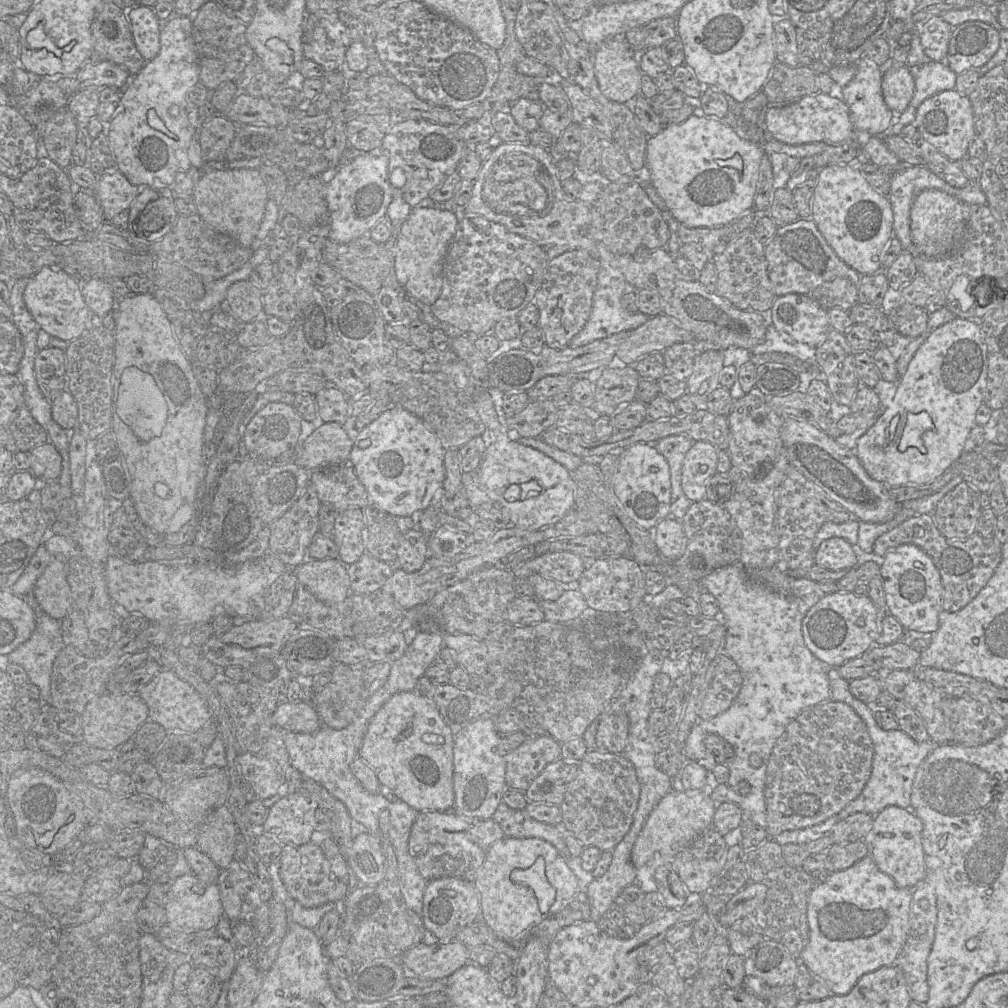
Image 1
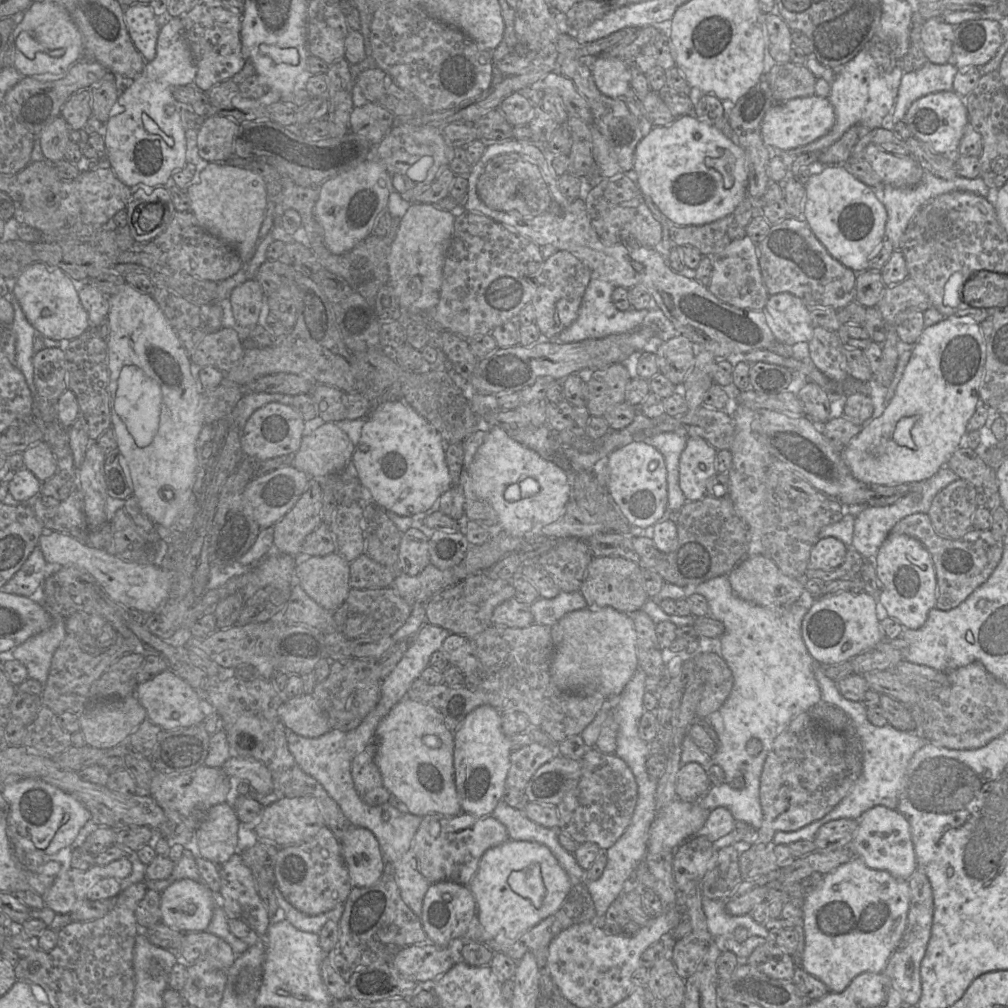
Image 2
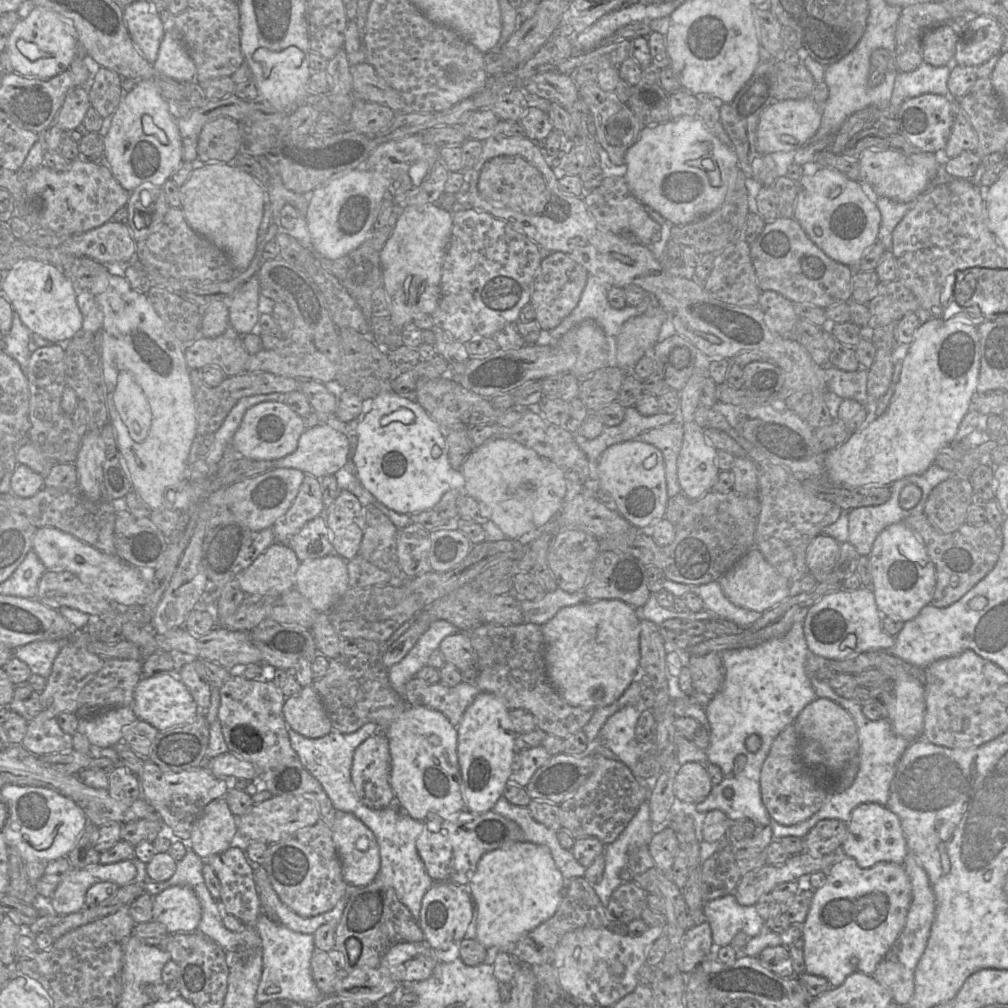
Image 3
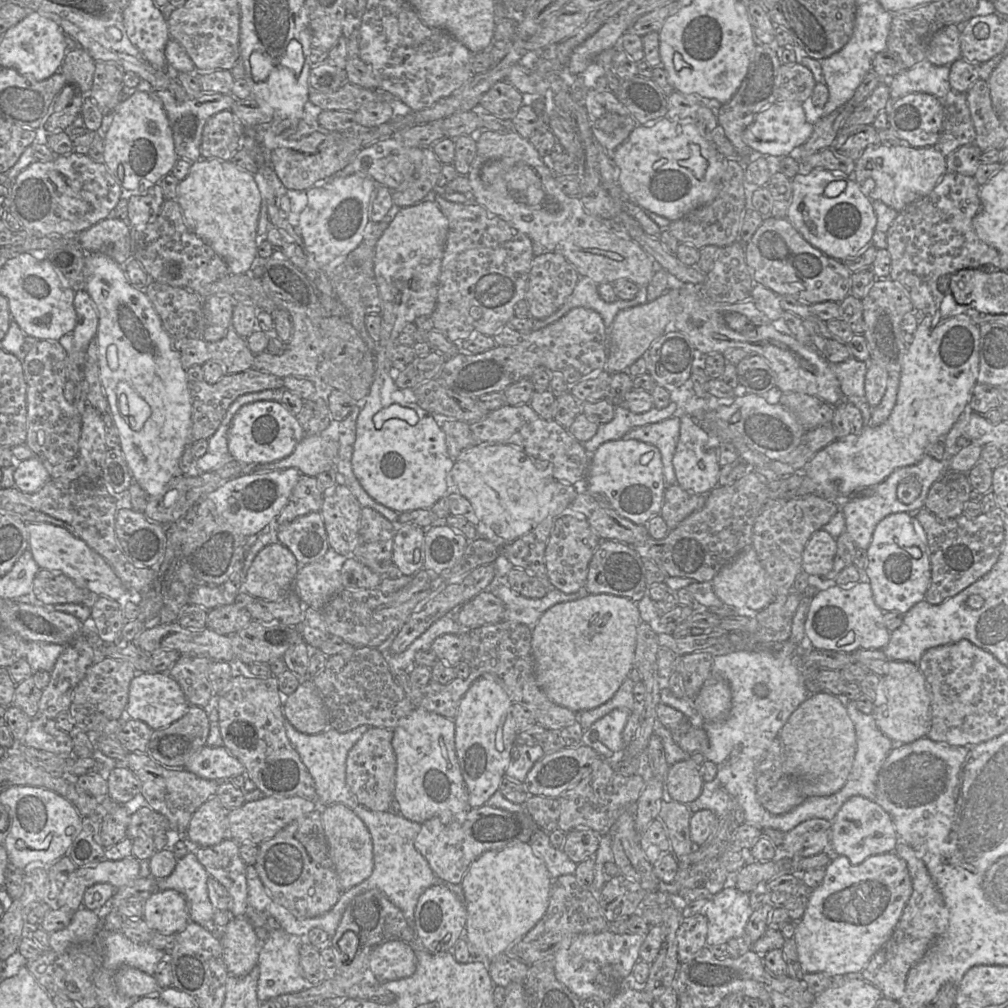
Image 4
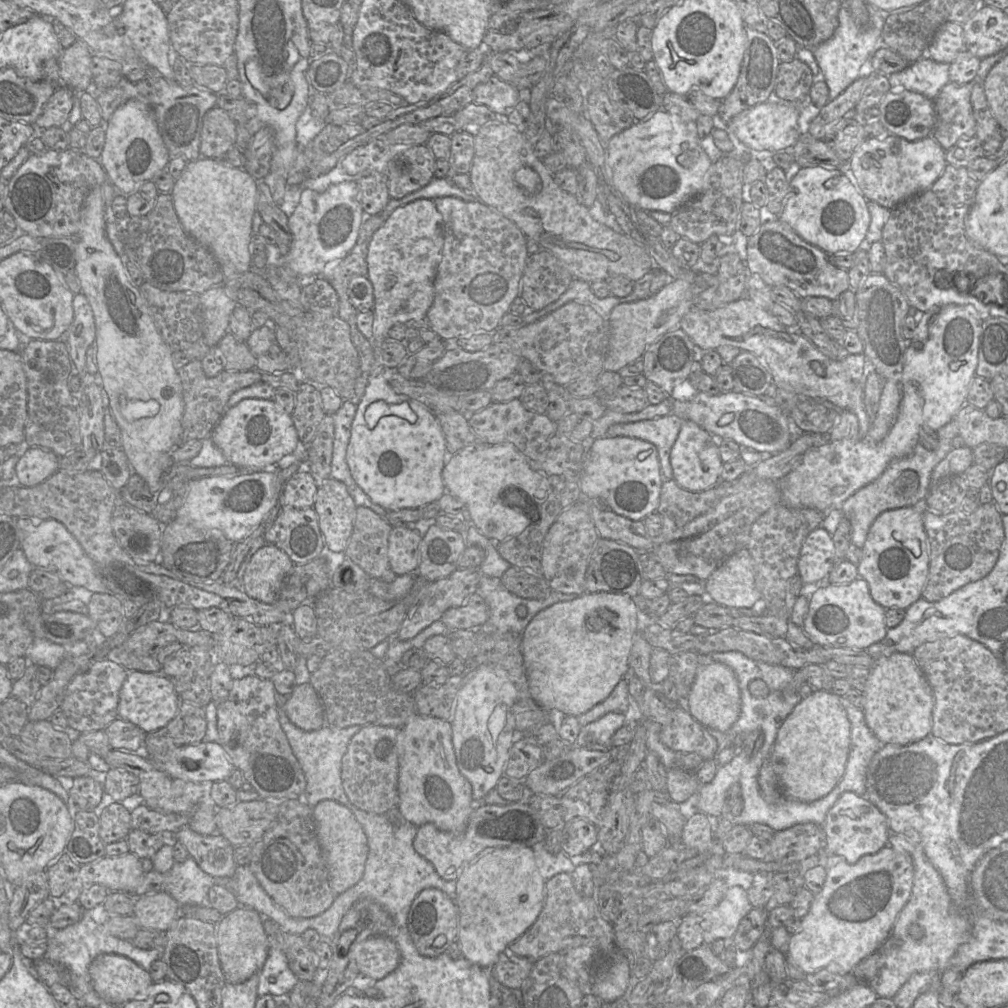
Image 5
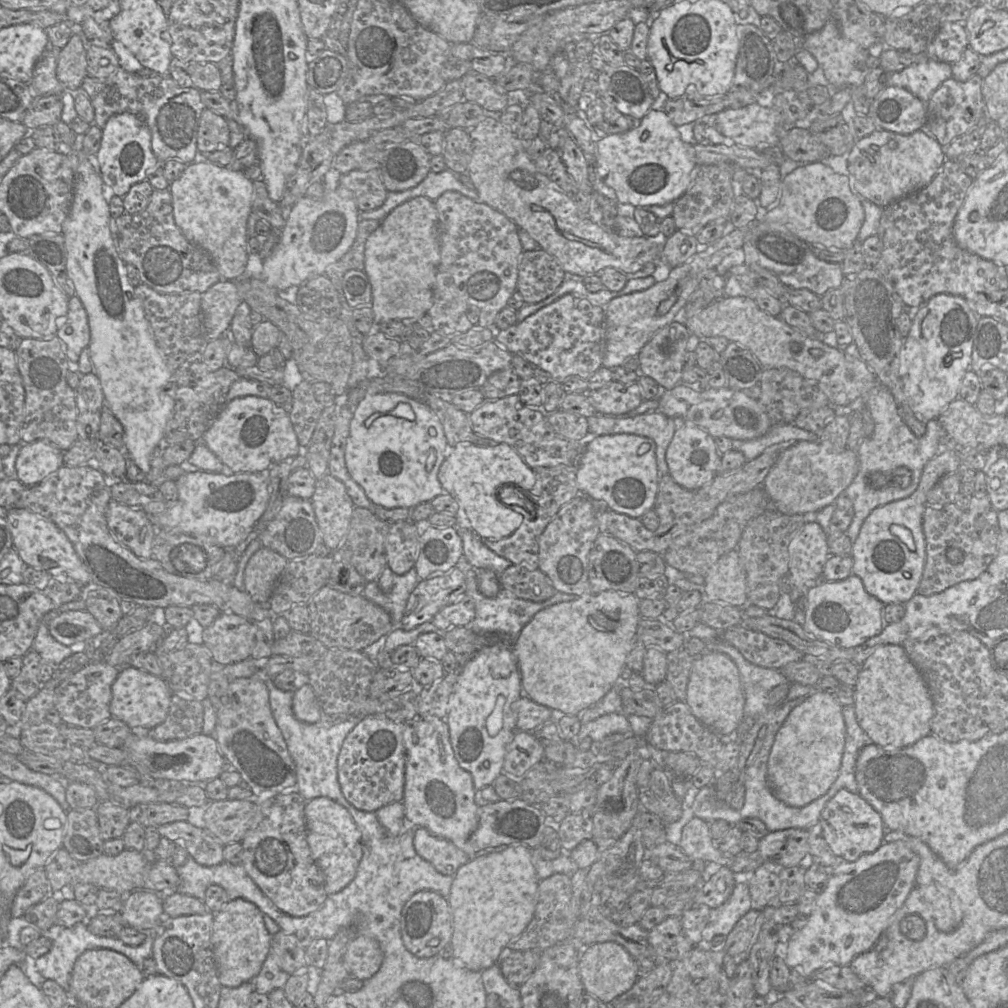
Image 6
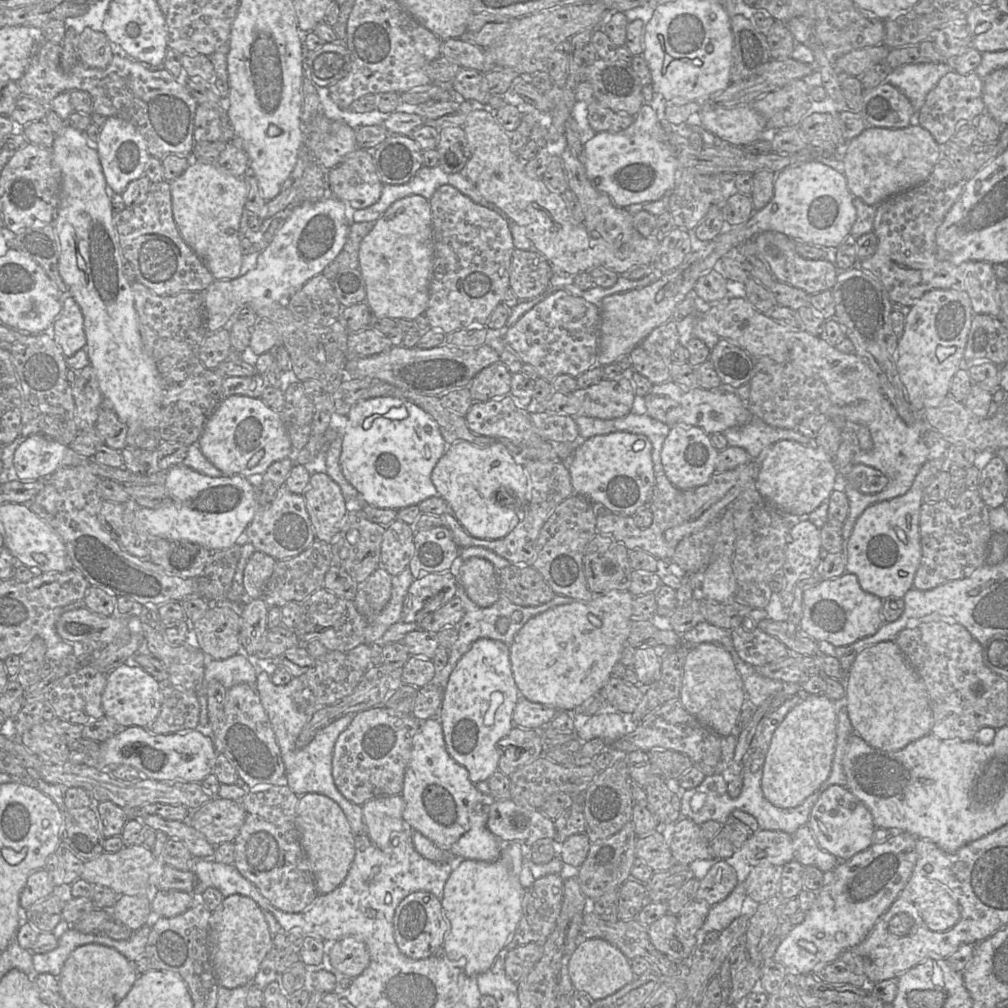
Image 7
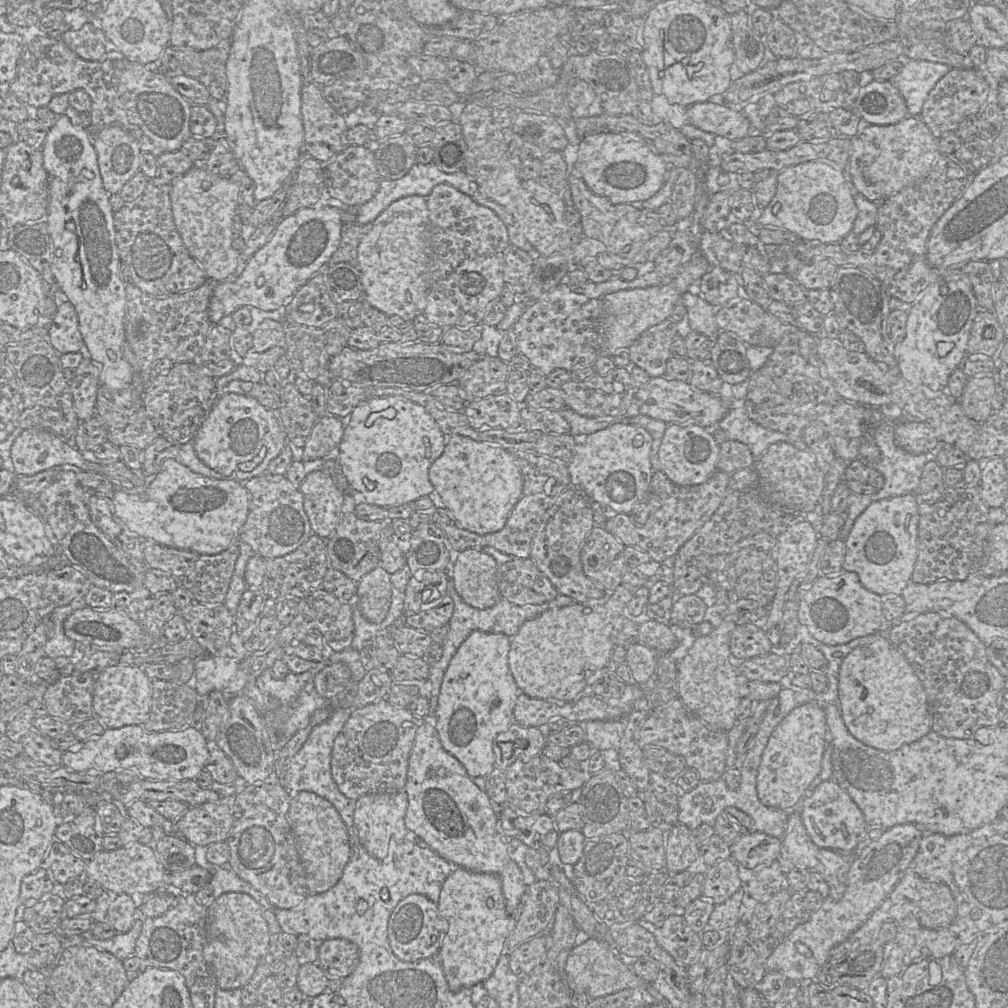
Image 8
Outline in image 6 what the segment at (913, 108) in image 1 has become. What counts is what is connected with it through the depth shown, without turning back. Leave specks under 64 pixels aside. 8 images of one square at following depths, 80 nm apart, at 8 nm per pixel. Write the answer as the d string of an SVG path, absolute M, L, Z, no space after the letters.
M928 57L924 62L891 73L888 86L906 89L927 104L936 89L951 76L951 64Z

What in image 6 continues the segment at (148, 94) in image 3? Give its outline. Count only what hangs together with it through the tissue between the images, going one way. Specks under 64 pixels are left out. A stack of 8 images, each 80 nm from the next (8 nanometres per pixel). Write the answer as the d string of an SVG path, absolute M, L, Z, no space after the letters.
M129 112L114 114L107 120L93 165L101 175L103 183L110 186L115 195L124 197L132 185L146 180L148 170L158 163L160 162L151 147L151 132L143 121Z

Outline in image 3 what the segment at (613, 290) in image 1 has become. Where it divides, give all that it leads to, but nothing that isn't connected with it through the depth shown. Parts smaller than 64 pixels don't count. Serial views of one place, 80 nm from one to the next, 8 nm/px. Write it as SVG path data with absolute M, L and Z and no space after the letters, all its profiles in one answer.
M588 275L581 298L558 326L551 330L542 330L538 344L555 345L572 327L585 320L593 320L603 330L605 335L616 337L622 325L630 318L644 314L649 308L648 294L637 306L626 305L621 309L613 308L607 299L608 285L595 276Z

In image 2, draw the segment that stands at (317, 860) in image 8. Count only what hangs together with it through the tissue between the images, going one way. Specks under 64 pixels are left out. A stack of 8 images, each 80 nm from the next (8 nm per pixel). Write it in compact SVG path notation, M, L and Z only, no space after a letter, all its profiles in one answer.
M351 826L341 844L342 858L353 887L369 887L382 876L385 859L374 834L363 827Z

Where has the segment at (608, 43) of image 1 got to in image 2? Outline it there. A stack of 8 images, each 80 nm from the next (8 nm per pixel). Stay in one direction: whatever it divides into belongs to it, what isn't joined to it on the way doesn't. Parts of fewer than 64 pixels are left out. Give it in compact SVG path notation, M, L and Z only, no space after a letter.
M600 55L592 61L590 69L598 90L607 97L622 99L631 88L630 62Z

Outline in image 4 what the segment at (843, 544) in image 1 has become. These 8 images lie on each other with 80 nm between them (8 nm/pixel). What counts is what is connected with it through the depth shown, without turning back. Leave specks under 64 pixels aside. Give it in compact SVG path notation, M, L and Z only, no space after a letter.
M822 529L815 531L802 553L802 571L808 575L826 575L833 567L836 550L836 539Z

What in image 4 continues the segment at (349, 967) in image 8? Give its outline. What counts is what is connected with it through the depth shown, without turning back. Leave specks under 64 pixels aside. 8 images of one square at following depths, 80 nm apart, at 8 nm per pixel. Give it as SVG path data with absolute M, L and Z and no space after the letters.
M389 940L377 946L370 955L369 970L378 983L412 976L417 961L412 944Z

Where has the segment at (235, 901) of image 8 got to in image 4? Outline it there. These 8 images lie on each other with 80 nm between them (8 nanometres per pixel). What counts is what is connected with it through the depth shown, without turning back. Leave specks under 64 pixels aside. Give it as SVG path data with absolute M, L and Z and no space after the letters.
M233 917L221 929L220 943L229 975L245 976L258 965L263 943L258 939L254 925L247 917Z

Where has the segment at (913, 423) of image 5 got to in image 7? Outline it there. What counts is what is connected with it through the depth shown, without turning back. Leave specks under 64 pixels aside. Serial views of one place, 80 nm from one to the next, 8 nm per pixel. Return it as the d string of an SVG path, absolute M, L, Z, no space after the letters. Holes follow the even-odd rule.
M932 289L911 307L906 316L904 333L898 341L897 368L914 410L923 410L938 404L949 395L952 378L964 361L974 314L968 293L960 289ZM780 440L772 444L760 459L756 488L771 505L790 516L809 514L828 499L837 487L834 461L822 448L807 447L796 441Z

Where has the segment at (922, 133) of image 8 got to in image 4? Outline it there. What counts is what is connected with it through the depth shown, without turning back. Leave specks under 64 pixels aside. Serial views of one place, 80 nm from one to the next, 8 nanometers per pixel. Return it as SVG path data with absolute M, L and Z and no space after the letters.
M910 145L868 146L855 161L854 180L860 185L867 178L874 182L871 200L879 200L901 211L908 205L928 195L947 172L946 156L936 146L915 148Z

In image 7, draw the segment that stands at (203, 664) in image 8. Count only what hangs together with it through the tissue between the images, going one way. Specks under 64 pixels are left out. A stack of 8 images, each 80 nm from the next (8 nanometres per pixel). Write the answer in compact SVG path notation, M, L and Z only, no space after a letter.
M236 654L224 660L207 658L204 670L204 685L206 688L211 680L217 680L226 689L241 683L254 686L257 674L258 666L242 654Z

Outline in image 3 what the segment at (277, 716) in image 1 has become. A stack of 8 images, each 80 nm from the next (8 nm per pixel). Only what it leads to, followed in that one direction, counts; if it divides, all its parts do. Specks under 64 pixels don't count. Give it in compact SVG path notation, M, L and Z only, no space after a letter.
M313 685L285 698L283 717L288 726L307 738L321 738L332 731L331 721Z

